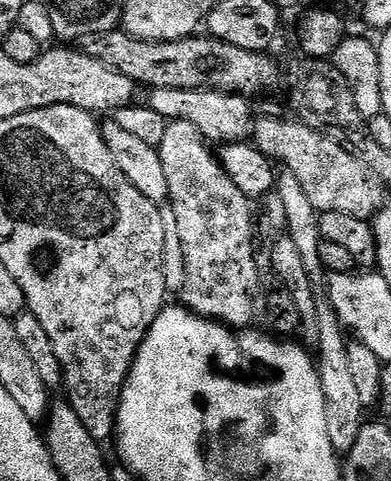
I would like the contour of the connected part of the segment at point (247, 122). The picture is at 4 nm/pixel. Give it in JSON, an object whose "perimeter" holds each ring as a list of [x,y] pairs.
{"perimeter":[[[162,87],[161,89],[148,89],[146,104],[158,115],[169,121],[185,121],[194,123],[198,131],[209,142],[235,143],[248,141],[254,133],[254,116],[252,117],[253,102],[238,93],[223,93],[217,89],[175,89]]]}

